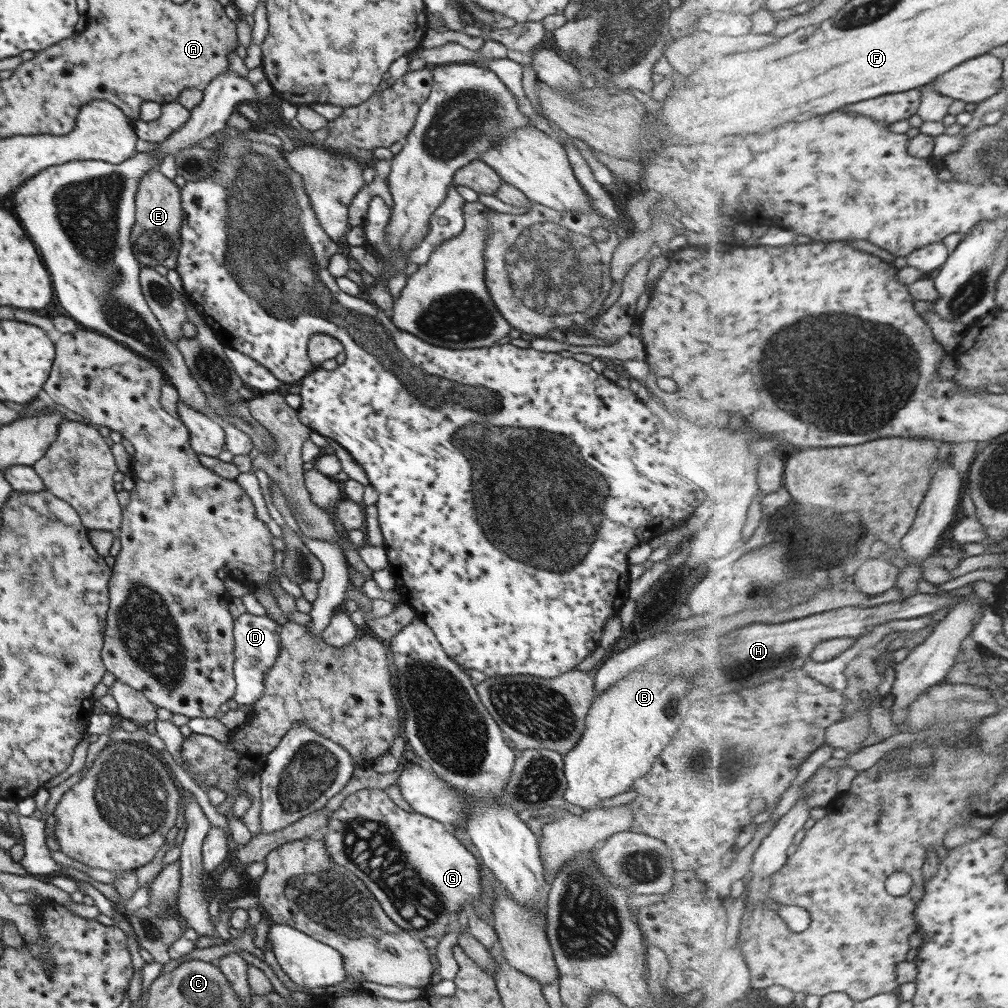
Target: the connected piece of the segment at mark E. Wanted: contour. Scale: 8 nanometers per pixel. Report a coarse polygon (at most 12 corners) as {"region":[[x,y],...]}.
{"region":[[159,169],[141,179],[131,247],[142,266],[174,270],[181,188]]}

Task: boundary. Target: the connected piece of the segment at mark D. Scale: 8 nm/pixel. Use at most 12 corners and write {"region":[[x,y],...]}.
{"region":[[246,613],[233,622],[238,705],[253,705],[280,654],[282,626]]}

